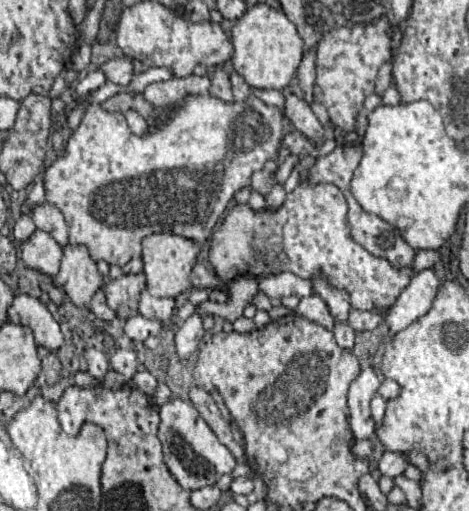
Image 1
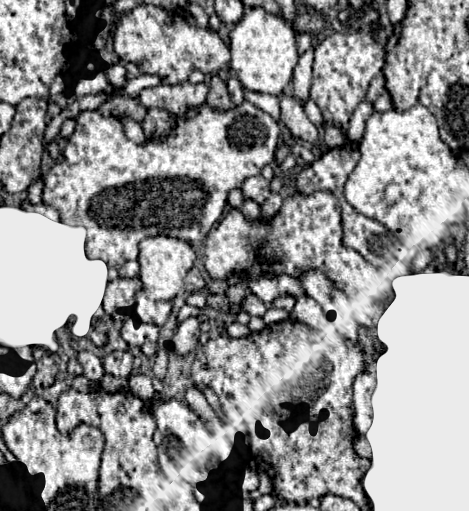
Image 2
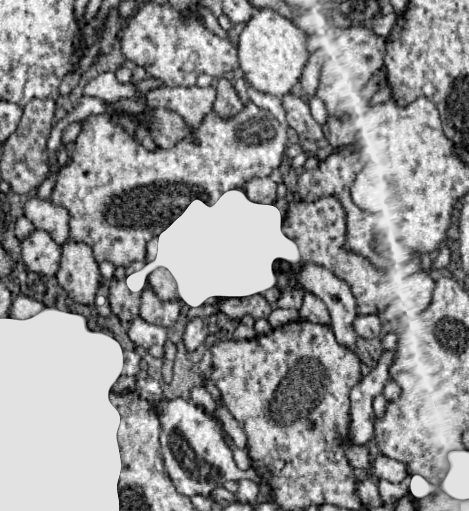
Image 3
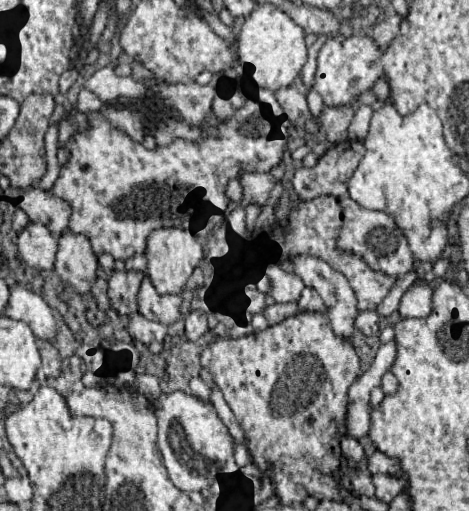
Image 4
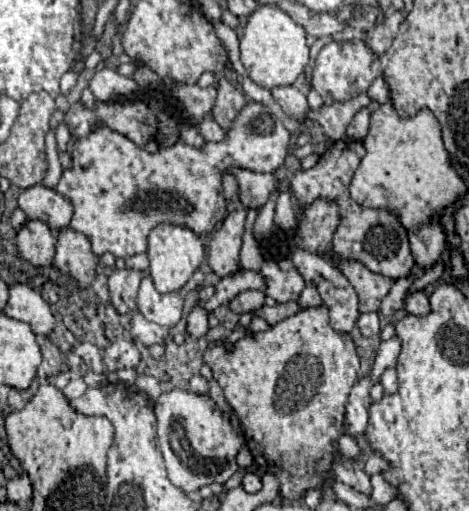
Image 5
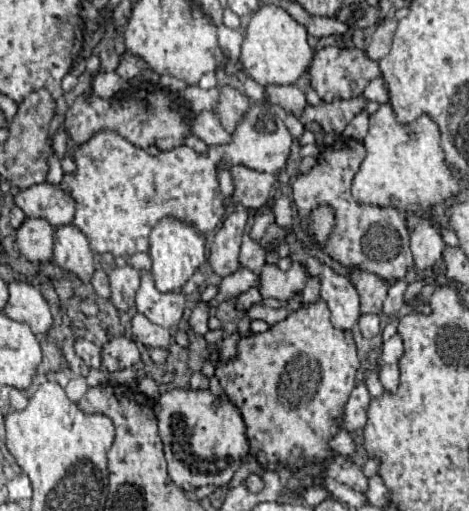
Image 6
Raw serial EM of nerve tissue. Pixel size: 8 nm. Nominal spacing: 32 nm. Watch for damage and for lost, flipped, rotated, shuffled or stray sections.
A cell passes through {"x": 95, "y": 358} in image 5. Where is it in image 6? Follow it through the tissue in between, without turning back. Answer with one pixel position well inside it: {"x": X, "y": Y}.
{"x": 89, "y": 353}

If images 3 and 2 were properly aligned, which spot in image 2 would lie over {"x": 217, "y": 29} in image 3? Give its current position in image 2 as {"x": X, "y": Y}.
{"x": 210, "y": 28}

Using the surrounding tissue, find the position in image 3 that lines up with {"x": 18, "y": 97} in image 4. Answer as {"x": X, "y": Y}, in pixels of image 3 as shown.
{"x": 20, "y": 102}

